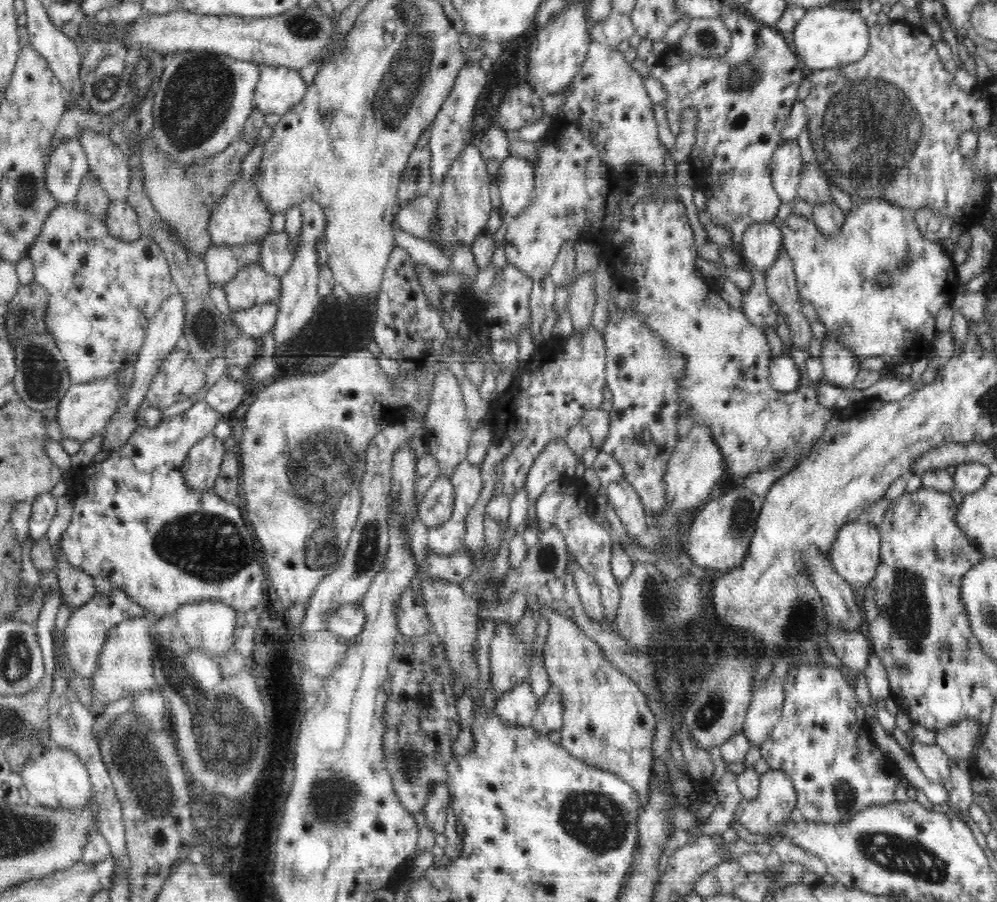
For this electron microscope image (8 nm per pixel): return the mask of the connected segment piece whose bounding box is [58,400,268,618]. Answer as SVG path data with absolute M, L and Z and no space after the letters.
M204 400L197 401L181 414L163 418L160 424L154 428L140 425L137 431L134 431L131 437L128 438L127 443L123 444L116 452L110 453L107 458L95 465L86 465L82 470L84 494L78 494L78 498L74 498L74 514L72 513L70 523L58 544L62 560L76 568L80 568L92 578L109 578L113 588L126 592L134 603L146 608L149 614L155 618L166 613L174 614L182 604L192 604L200 601L220 601L236 611L245 612L260 606L262 595L267 594L268 589L264 590L266 569L260 567L260 562L256 557L254 538L250 534L250 524L247 522L244 512L240 511L240 507L236 504L220 497L215 489L208 489L207 491L192 489L186 483L184 473L182 473L182 464L187 459L188 451L192 448L192 445L195 445L197 440L212 432L216 423L224 418L226 417L221 412L214 410Z

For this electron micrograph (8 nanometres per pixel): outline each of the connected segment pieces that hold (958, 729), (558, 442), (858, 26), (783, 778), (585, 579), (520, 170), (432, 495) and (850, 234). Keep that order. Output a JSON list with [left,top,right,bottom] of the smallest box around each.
[[935,718,980,761],[524,439,578,511],[789,6,870,73],[733,769,796,835],[569,555,608,626],[497,155,534,217],[418,474,455,527],[778,197,960,365]]

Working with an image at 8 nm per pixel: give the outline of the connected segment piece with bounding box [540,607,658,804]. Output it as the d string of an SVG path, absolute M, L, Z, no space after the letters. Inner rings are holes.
M546 607L540 617L550 624L543 652L545 669L550 684L558 687L564 697L560 745L576 759L628 781L645 804L651 786L652 740L658 718L648 707L646 695L603 656L600 644L588 638L572 620Z

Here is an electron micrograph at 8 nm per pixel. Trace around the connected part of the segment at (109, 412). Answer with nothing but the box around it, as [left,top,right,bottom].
[56,372,120,444]

